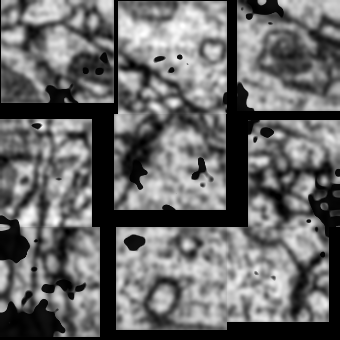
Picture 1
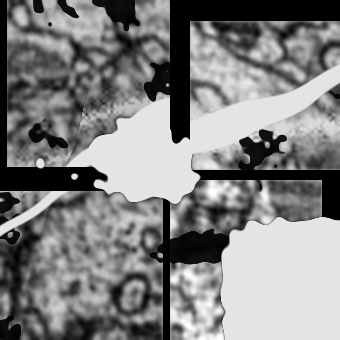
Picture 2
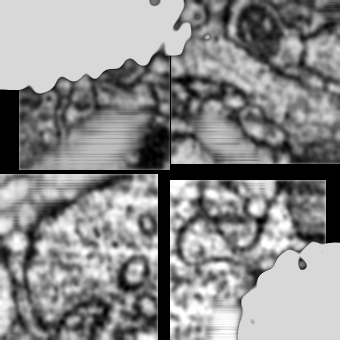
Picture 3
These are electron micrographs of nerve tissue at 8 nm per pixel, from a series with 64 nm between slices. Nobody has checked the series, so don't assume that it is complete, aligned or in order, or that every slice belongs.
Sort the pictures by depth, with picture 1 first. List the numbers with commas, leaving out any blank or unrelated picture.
1, 2, 3

